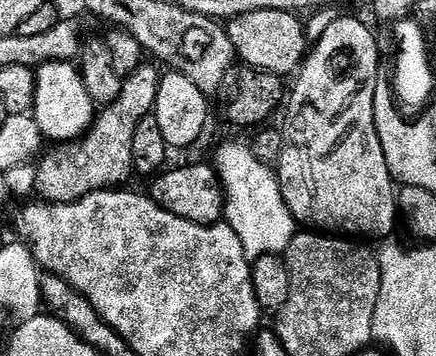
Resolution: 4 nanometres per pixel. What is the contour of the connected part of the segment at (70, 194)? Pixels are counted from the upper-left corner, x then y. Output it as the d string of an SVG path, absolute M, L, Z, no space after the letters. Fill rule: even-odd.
M150 65L139 66L131 75L126 75L121 96L110 106L98 111L91 129L83 137L56 145L51 148L55 150L48 149L38 159L35 194L42 201L76 202L98 190L122 187L126 183L123 181L132 177L135 168L133 136L137 133L137 124L141 124L144 116L154 111L159 91L160 67Z

